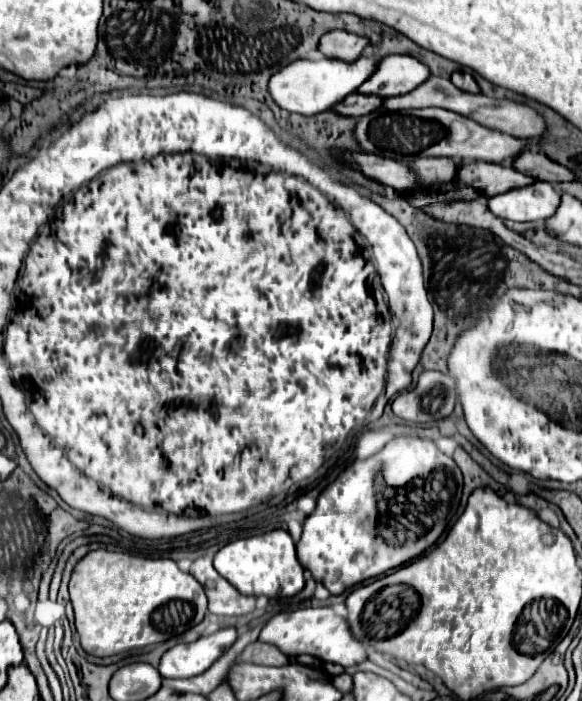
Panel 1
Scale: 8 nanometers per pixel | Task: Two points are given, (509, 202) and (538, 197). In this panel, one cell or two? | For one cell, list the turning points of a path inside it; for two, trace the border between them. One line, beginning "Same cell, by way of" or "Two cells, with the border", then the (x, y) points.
Same cell, by way of (538, 198)

